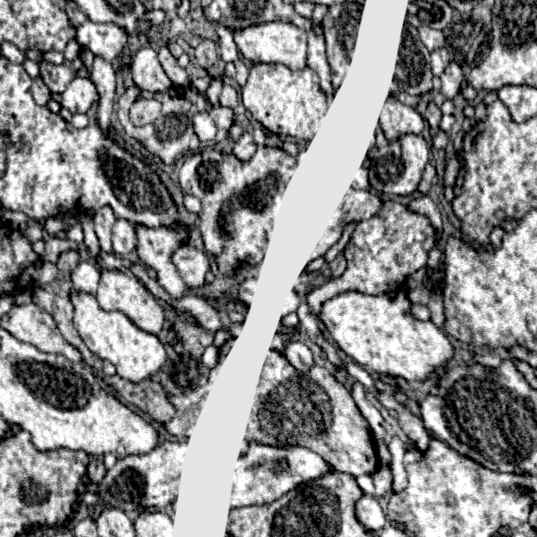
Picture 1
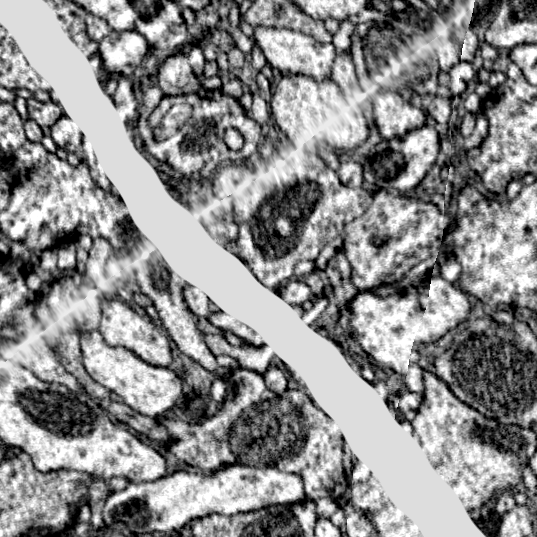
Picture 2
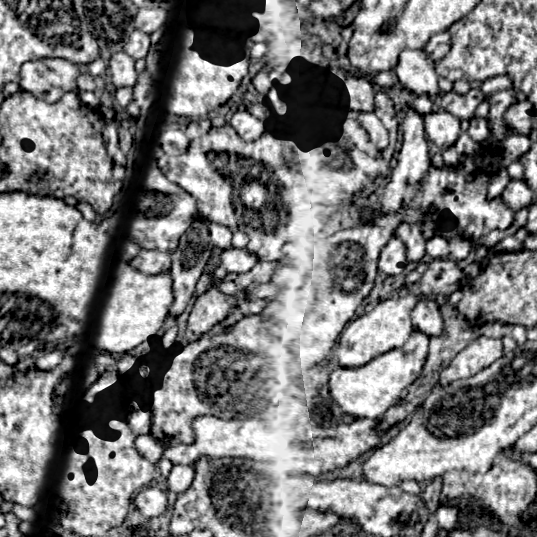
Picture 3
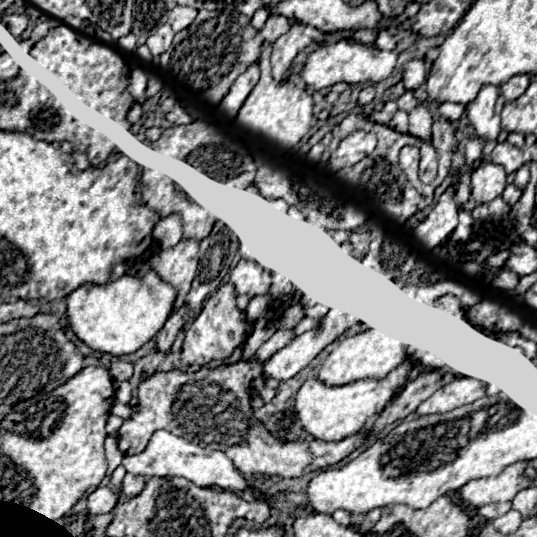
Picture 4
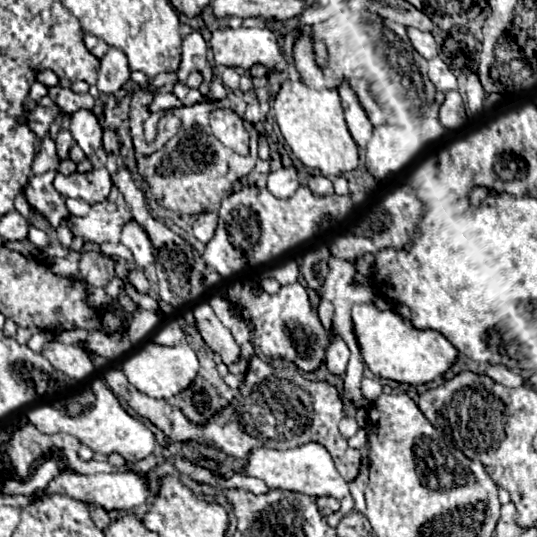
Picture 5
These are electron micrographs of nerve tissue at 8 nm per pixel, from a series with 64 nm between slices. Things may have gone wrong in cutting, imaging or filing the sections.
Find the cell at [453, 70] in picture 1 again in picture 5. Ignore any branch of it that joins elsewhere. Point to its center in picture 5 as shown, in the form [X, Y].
[452, 114]

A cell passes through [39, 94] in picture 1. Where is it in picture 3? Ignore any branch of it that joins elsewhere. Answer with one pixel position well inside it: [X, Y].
[478, 131]

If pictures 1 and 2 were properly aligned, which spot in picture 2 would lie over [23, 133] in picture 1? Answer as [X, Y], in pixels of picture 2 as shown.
[21, 164]

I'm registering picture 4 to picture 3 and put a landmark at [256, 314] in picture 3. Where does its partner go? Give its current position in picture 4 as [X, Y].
[246, 353]

